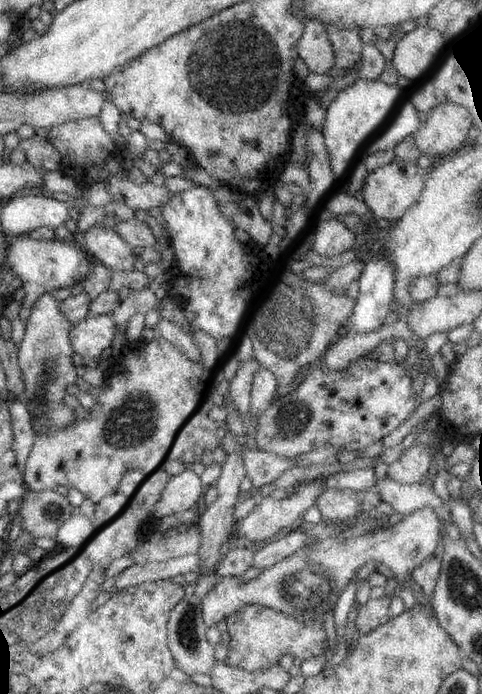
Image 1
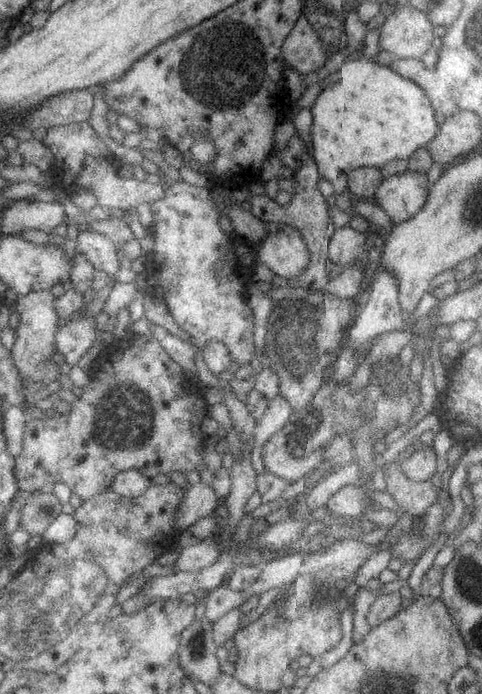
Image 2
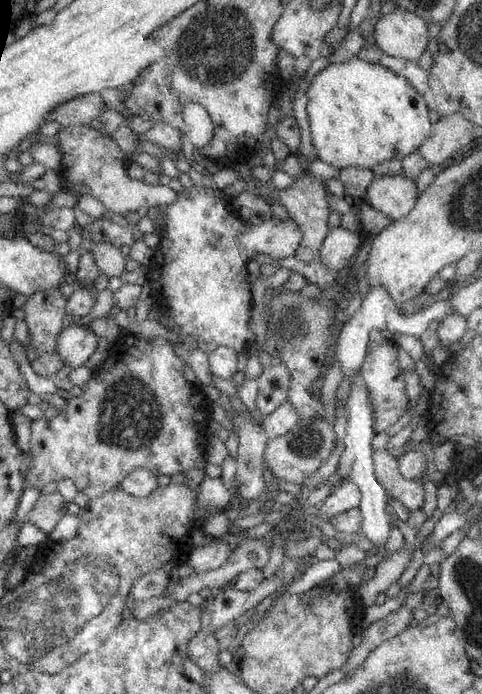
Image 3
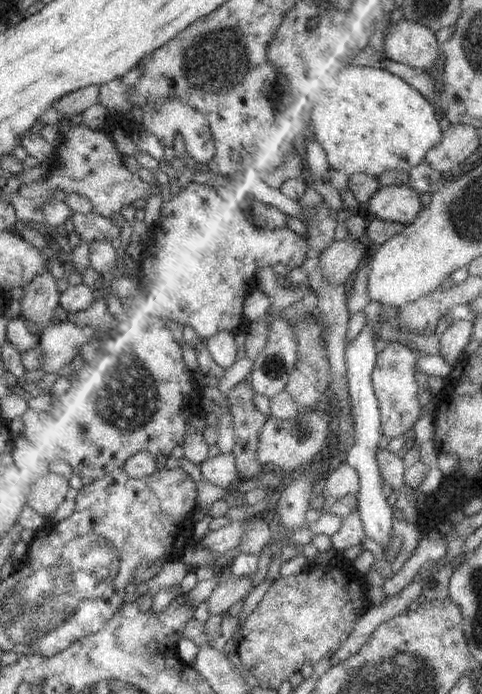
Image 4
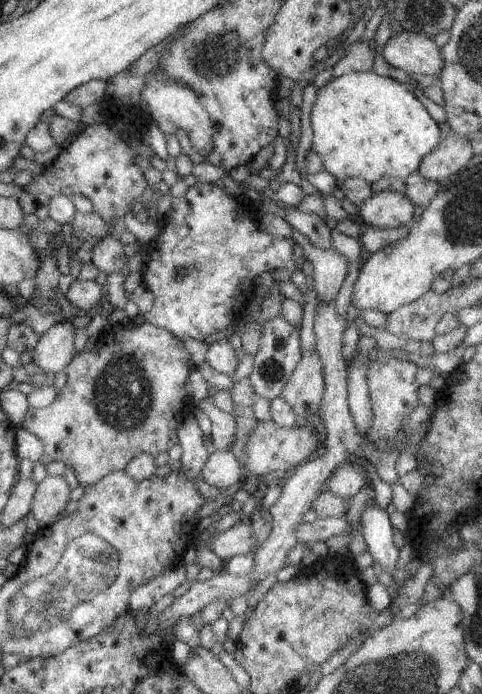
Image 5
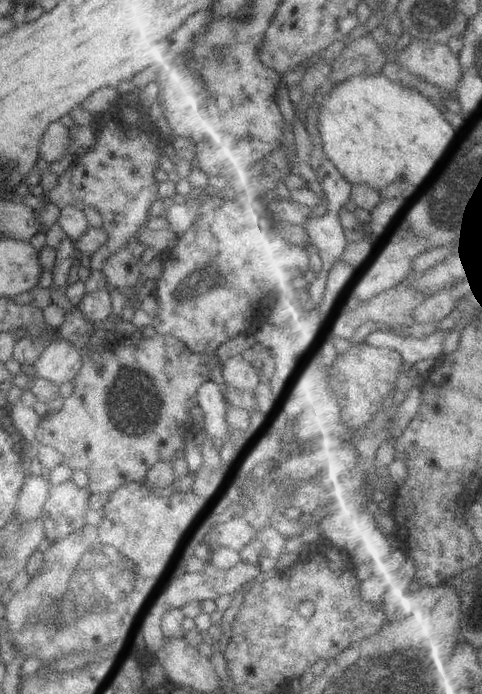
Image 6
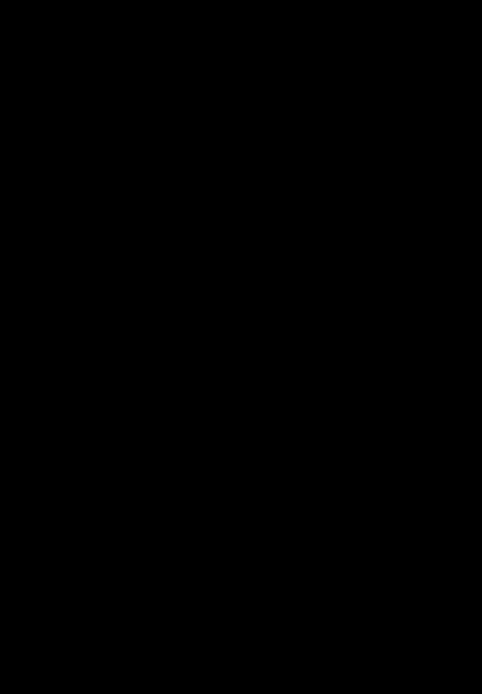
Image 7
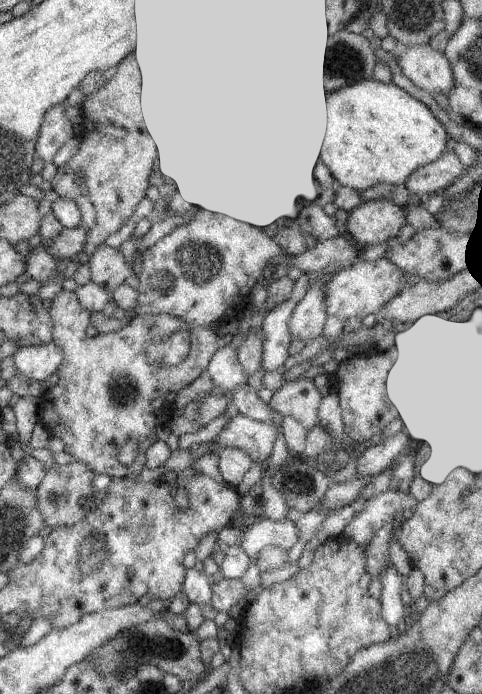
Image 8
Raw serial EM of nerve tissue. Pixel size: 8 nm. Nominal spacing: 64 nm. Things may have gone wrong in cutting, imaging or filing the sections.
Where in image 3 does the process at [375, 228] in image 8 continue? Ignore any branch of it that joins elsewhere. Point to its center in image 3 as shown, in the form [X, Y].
[395, 195]

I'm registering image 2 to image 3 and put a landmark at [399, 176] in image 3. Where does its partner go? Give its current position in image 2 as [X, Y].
[405, 178]

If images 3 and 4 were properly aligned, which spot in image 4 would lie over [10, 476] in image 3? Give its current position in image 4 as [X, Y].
[3, 471]

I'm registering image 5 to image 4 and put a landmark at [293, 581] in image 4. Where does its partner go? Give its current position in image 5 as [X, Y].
[290, 585]

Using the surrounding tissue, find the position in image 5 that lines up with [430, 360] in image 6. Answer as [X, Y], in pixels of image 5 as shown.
[446, 374]

